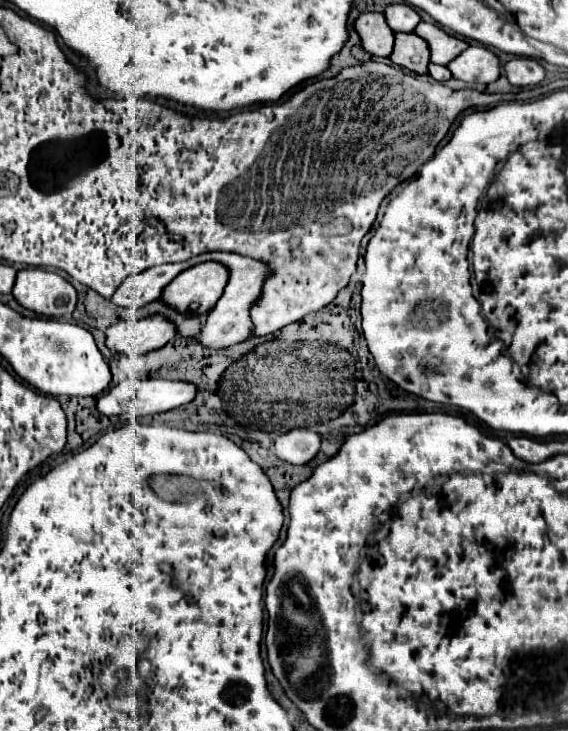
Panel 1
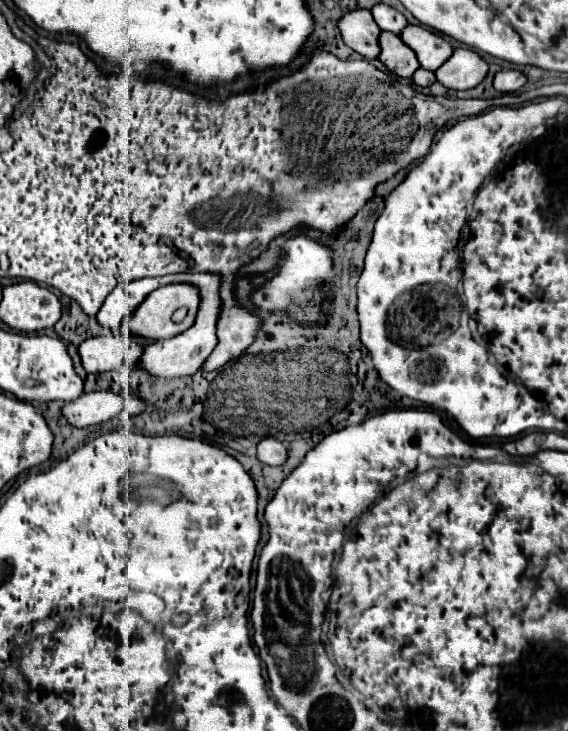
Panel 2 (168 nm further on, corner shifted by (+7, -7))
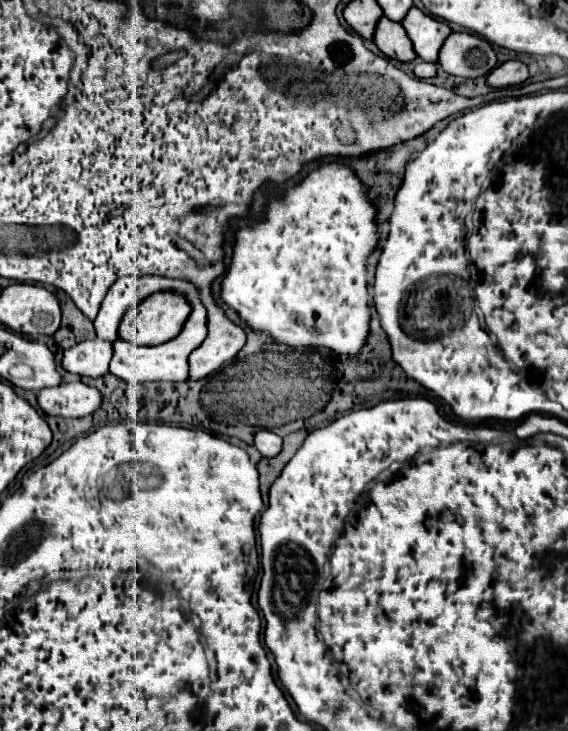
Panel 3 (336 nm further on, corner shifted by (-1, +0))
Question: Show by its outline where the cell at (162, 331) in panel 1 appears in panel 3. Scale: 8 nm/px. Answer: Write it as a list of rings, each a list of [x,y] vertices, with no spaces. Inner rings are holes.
[[[84,340],[64,350],[62,368],[80,376],[98,378],[108,372],[110,358],[112,358],[112,342]]]

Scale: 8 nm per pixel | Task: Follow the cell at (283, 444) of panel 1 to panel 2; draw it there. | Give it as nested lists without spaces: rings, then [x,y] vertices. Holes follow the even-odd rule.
[[[262,439],[258,443],[258,459],[264,465],[284,465],[288,459],[288,447],[276,439]]]

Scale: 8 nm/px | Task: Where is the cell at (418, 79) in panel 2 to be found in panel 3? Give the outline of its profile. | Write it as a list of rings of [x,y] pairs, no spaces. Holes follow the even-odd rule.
[[[418,62],[416,68],[414,68],[414,74],[418,78],[432,78],[436,74],[436,64],[430,64],[430,62]]]

